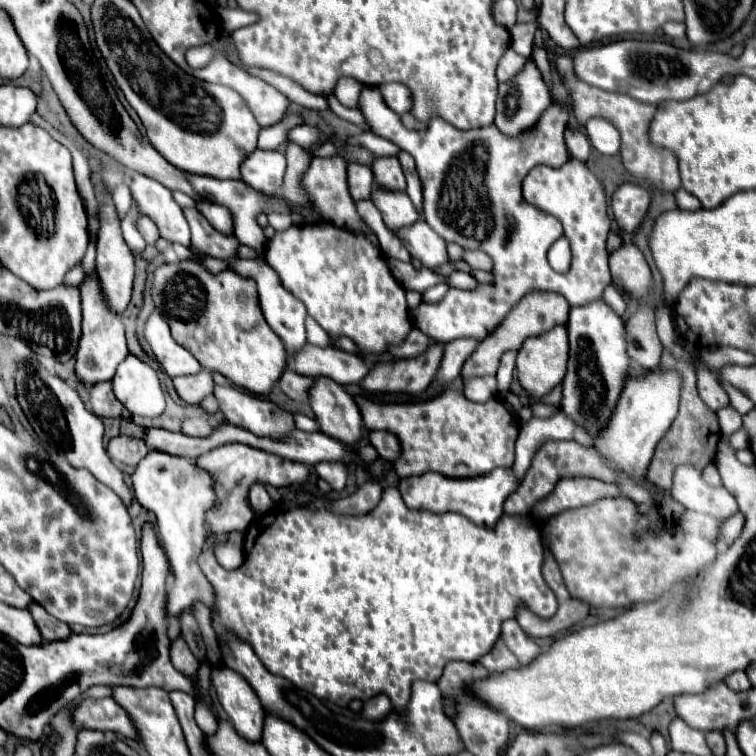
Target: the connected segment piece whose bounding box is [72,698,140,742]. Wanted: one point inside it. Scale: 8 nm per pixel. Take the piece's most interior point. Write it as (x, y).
(105, 714)

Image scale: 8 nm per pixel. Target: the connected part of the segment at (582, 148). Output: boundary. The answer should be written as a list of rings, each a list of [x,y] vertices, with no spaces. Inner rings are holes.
[[[570,128],[564,132],[564,136],[566,136],[566,146],[568,146],[570,154],[574,158],[580,158],[582,162],[586,162],[588,154],[590,154],[590,142],[588,142],[588,138],[582,132],[570,130]]]

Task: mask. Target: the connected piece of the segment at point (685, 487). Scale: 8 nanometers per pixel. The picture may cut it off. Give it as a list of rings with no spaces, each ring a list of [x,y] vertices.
[[[678,466],[672,480],[672,498],[682,506],[690,504],[694,510],[708,512],[716,518],[730,518],[738,506],[732,494],[724,488],[710,488],[702,480],[702,470],[696,466]]]

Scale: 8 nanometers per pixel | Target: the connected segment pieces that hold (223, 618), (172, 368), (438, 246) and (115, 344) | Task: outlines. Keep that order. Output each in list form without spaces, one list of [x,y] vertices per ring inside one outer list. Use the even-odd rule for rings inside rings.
[[[386,488],[378,506],[362,516],[336,514],[330,510],[274,510],[268,514],[260,514],[250,522],[248,530],[244,532],[244,556],[244,564],[236,570],[224,570],[210,550],[204,550],[198,558],[198,566],[206,574],[216,596],[212,628],[216,632],[218,642],[234,634],[236,638],[252,646],[266,670],[276,676],[288,678],[294,686],[300,686],[302,690],[316,694],[316,698],[330,700],[338,706],[348,706],[350,700],[368,700],[376,694],[386,694],[392,702],[392,710],[402,714],[410,702],[414,680],[438,682],[444,666],[450,660],[478,662],[484,654],[488,654],[488,650],[492,650],[492,646],[500,638],[502,622],[514,620],[520,608],[532,610],[540,618],[552,618],[558,608],[556,596],[542,578],[544,548],[540,542],[540,526],[532,520],[532,516],[502,514],[496,528],[480,528],[472,520],[456,512],[432,514],[428,510],[410,510],[402,502],[398,488]]]
[[[158,312],[150,314],[146,322],[144,338],[150,344],[156,362],[162,366],[162,370],[170,378],[184,376],[184,374],[196,374],[202,370],[198,360],[186,348],[182,348],[180,344],[172,340],[170,326],[168,322],[164,322],[164,318]]]
[[[422,218],[412,226],[406,226],[404,230],[396,230],[394,234],[412,254],[412,258],[422,262],[422,266],[436,268],[438,264],[448,262],[446,242]]]
[[[92,274],[88,280],[82,282],[80,292],[82,292],[84,322],[82,322],[82,340],[80,340],[78,354],[76,354],[76,376],[86,386],[94,386],[96,382],[108,382],[114,378],[116,366],[124,362],[124,358],[128,356],[128,348],[126,348],[122,320],[120,316],[112,314],[108,306],[104,304],[96,274]]]

